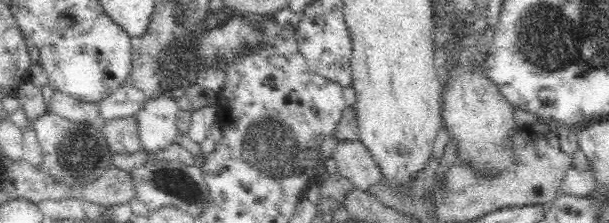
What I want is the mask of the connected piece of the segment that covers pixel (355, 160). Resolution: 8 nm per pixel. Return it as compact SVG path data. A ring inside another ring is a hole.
M358 138L338 142L331 157L336 161L337 169L340 171L340 174L352 181L353 187L368 191L372 185L376 185L380 183L381 180L385 179L382 166L378 165L376 158L370 154L368 147Z

